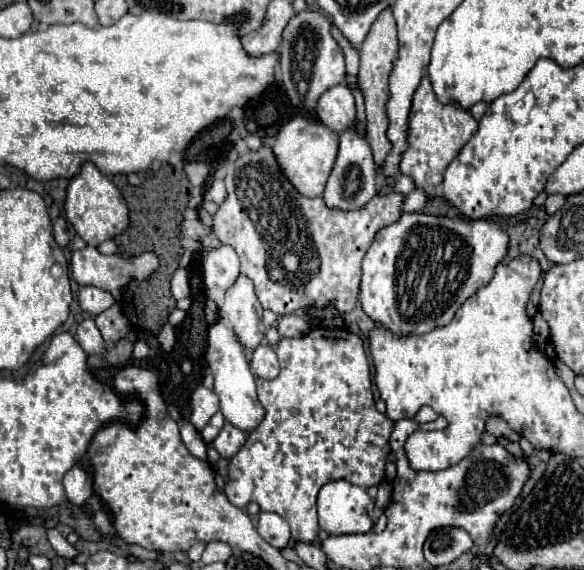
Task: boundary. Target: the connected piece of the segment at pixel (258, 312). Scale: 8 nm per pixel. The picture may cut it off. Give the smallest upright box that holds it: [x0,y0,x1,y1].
[221,275,265,351]

